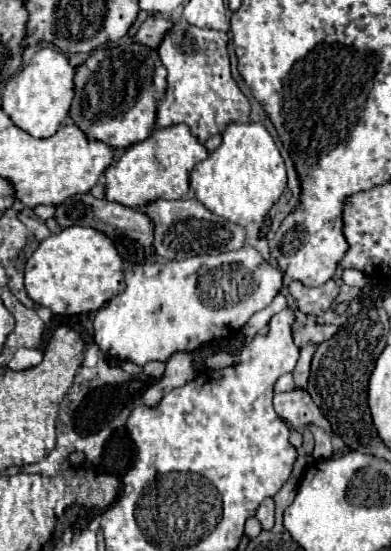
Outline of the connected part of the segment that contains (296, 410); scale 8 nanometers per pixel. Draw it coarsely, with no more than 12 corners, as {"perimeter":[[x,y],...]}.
{"perimeter":[[294,389],[276,393],[274,411],[292,427],[314,423],[332,435],[328,419]]}

